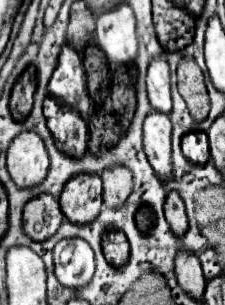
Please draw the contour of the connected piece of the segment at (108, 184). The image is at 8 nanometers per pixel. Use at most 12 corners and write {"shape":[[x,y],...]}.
{"shape":[[123,166],[105,170],[103,202],[119,208],[133,188],[131,172]]}

